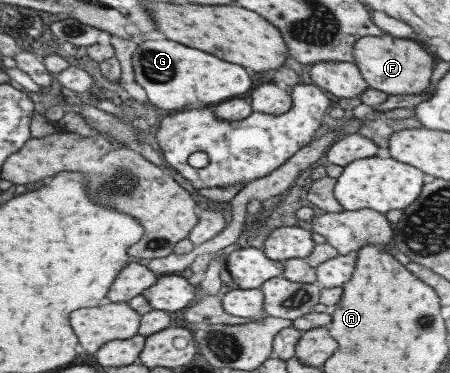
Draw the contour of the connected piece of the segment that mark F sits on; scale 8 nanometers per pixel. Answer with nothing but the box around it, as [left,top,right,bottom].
[352,35,433,95]

